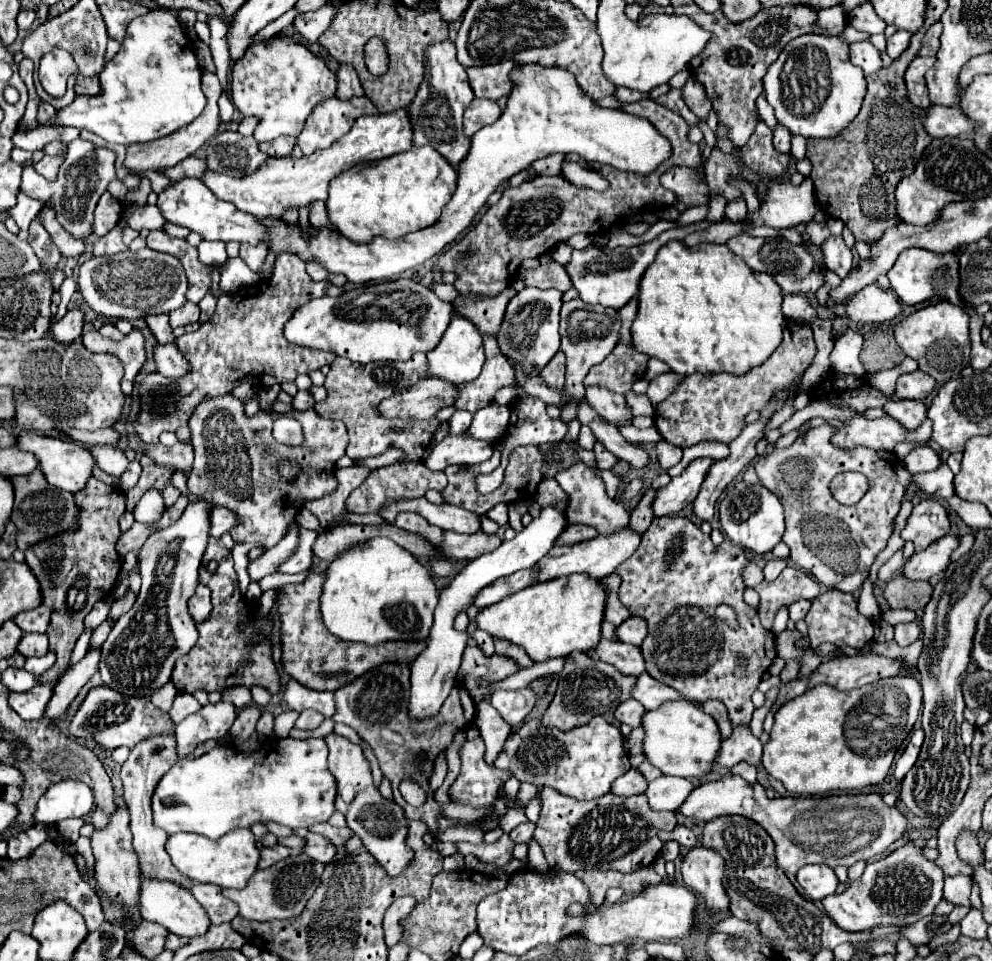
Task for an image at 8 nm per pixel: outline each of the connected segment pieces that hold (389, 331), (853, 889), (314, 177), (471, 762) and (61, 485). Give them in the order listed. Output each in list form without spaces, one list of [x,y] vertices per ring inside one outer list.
[[[397,279],[349,289],[341,297],[311,299],[297,307],[293,317],[285,323],[283,335],[289,343],[331,351],[363,365],[371,361],[409,361],[419,351],[431,351],[449,321],[449,303],[411,279]]]
[[[905,843],[903,847],[895,849],[885,859],[869,863],[861,875],[861,879],[853,881],[847,891],[841,895],[829,895],[821,903],[829,917],[845,931],[865,931],[879,925],[911,925],[923,917],[933,915],[935,907],[943,899],[943,871],[929,859],[925,859],[923,849],[915,843]]]
[[[399,109],[395,113],[383,115],[363,115],[355,121],[353,129],[335,141],[327,149],[319,149],[313,155],[293,159],[293,157],[271,157],[265,161],[255,173],[247,177],[229,177],[223,173],[207,171],[203,175],[203,183],[225,201],[231,201],[237,209],[247,213],[255,213],[255,217],[275,217],[283,215],[285,207],[301,207],[309,205],[317,199],[327,201],[327,187],[329,181],[343,171],[355,167],[357,163],[369,163],[383,157],[391,157],[395,153],[403,153],[411,149],[411,123],[407,121],[407,109]]]
[[[465,741],[461,747],[461,761],[461,773],[453,781],[449,795],[473,807],[491,805],[491,801],[497,801],[499,791],[511,773],[485,763],[483,741]]]
[[[19,431],[17,435],[17,447],[21,451],[31,451],[35,455],[35,459],[39,461],[39,467],[47,479],[47,483],[51,487],[75,493],[79,489],[85,487],[91,469],[97,465],[95,459],[91,457],[91,453],[87,449],[83,449],[81,443],[77,441],[65,441],[59,437],[47,437],[47,435],[39,435],[35,431]]]

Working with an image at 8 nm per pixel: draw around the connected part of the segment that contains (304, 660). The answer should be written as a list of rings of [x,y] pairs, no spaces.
[[[309,573],[305,583],[283,585],[277,589],[275,605],[277,605],[277,613],[279,613],[279,623],[281,623],[281,629],[279,629],[281,631],[281,649],[283,649],[281,661],[283,661],[285,673],[289,673],[289,677],[299,681],[301,685],[315,689],[315,691],[337,691],[339,687],[355,681],[355,677],[361,677],[363,673],[367,673],[367,671],[371,671],[383,663],[405,663],[405,665],[409,665],[425,649],[427,641],[385,641],[385,643],[377,643],[377,645],[365,645],[365,643],[345,643],[345,641],[331,637],[331,633],[327,633],[327,629],[323,629],[323,621],[319,617],[321,585],[323,585],[323,575]]]

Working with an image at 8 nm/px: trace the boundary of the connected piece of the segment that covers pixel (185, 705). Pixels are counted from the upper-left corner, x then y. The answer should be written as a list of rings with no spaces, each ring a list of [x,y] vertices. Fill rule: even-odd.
[[[179,693],[179,695],[175,697],[175,701],[173,701],[173,707],[169,709],[169,717],[171,717],[171,721],[177,725],[177,723],[181,723],[187,715],[197,713],[199,709],[201,709],[201,705],[199,705],[199,701],[197,701],[193,695],[189,695],[189,693]]]

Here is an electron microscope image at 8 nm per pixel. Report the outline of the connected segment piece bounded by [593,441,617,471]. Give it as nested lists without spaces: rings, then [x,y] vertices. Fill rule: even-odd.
[[[595,443],[595,447],[593,447],[593,453],[595,453],[595,459],[597,459],[597,469],[611,469],[611,465],[615,465],[615,455],[613,453],[609,453],[605,447],[603,447],[603,443]]]

